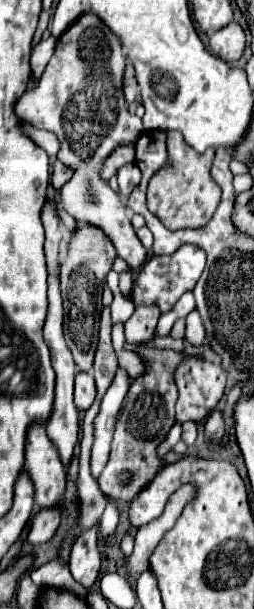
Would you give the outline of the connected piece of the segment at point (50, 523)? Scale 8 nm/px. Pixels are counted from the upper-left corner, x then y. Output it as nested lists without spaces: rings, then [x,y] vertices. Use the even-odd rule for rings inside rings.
[[[40,510],[30,524],[30,532],[26,538],[28,544],[40,546],[48,542],[56,534],[60,522],[62,522],[62,510]]]

